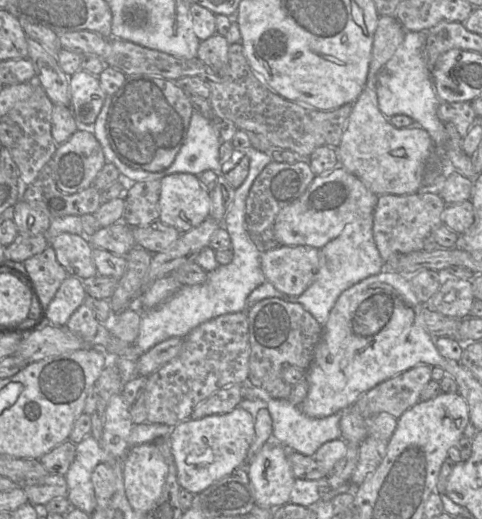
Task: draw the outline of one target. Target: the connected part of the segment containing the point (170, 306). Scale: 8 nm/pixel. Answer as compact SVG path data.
M253 147L247 148L247 155L249 156L249 173L244 182L235 189L234 200L222 222L222 227L227 230L231 239L232 261L226 265L218 265L217 268L209 271L203 283L183 285L157 307L141 311L139 336L135 344L143 353L171 337L185 337L197 326L218 316L246 312L247 298L250 293L267 281L261 269L261 252L250 240L246 230L245 209L247 195L253 182L273 159L270 154Z

